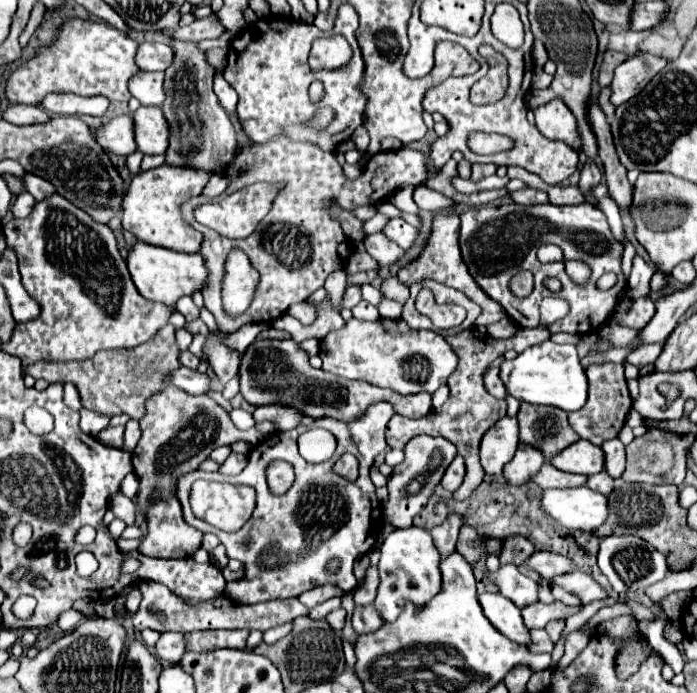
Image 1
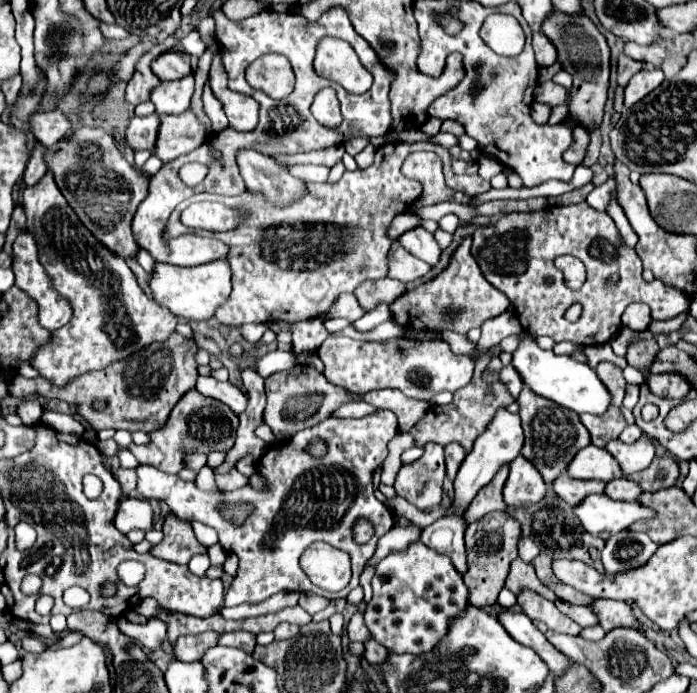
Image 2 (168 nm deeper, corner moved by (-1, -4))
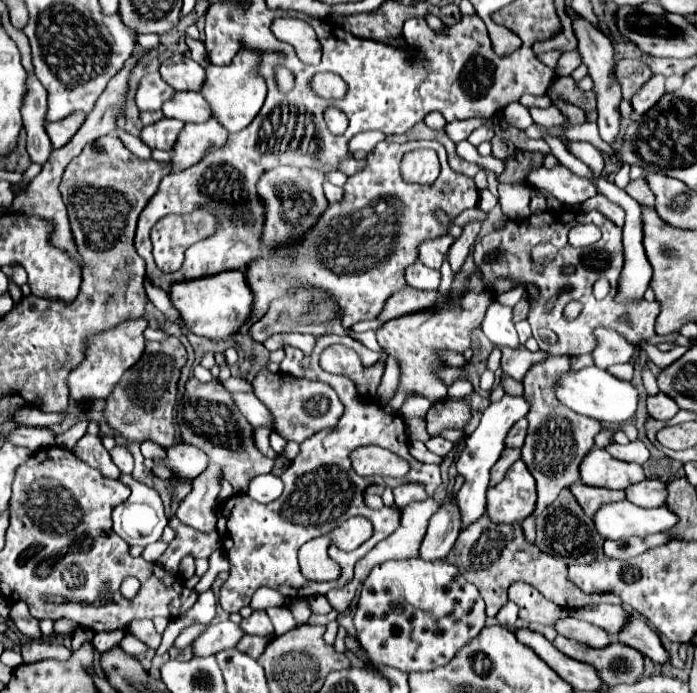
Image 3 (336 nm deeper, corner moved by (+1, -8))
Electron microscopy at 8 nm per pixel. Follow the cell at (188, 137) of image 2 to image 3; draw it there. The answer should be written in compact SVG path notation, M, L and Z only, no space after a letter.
M215 119L207 123L187 123L173 147L173 171L183 171L199 163L209 151L223 147L227 143L227 137L229 131L225 131L225 127L221 127L221 123Z

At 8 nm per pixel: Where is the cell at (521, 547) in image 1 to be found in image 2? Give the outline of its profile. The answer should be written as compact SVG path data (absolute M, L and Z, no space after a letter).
M515 559L511 563L511 569L509 569L509 575L507 575L507 581L505 581L505 587L511 589L515 595L521 591L521 589L533 589L537 591L539 595L543 595L545 599L549 601L555 601L555 593L549 589L549 587L543 587L543 583L537 579L535 575L535 569L527 563L523 563L521 559Z

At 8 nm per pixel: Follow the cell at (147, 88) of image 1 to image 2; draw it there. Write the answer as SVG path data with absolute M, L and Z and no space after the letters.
M187 75L171 83L161 81L159 87L151 91L149 101L155 105L157 113L179 115L191 107L191 95L193 95L193 75Z

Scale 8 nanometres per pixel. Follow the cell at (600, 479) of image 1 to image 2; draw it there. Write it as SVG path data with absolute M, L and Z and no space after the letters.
M621 477L621 479L609 481L607 487L605 487L605 493L611 499L617 499L617 501L635 501L641 495L641 489L635 481L629 481L629 479Z

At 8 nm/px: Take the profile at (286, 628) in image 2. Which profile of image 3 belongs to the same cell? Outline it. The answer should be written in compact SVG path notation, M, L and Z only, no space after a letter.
M269 607L267 615L275 627L275 635L283 635L297 625L293 619L293 613L287 607Z

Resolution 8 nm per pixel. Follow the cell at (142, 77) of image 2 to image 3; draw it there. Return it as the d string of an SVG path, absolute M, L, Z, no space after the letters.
M147 73L137 89L137 107L141 111L159 111L163 107L165 101L173 99L177 91L173 91L173 87L169 87L159 73Z

